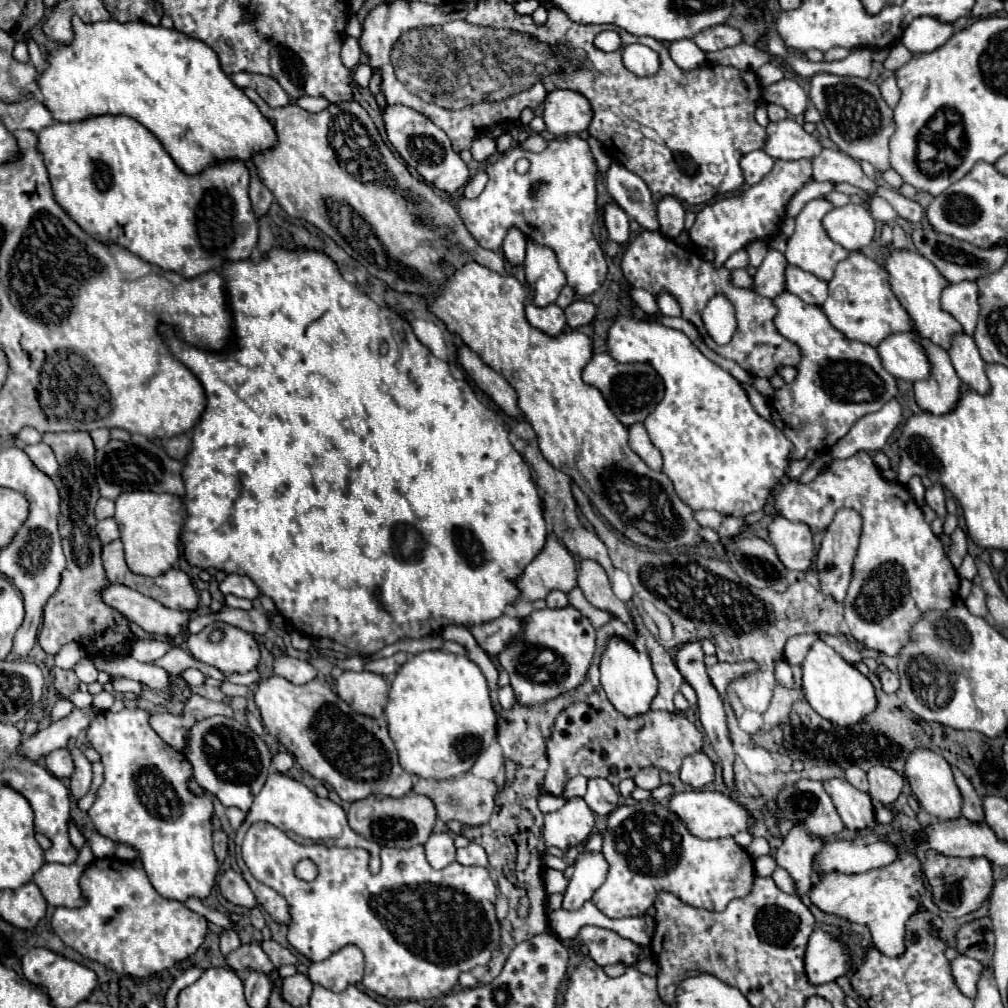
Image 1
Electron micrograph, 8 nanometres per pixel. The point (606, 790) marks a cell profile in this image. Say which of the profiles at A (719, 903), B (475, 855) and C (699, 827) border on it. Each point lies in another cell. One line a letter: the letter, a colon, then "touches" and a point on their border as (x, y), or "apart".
A: touches (613, 809)
B: apart
C: apart

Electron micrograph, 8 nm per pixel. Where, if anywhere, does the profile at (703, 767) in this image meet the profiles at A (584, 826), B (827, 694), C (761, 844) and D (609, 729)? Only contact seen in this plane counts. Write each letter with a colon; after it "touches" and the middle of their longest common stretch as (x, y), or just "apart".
A: apart
B: apart
C: apart
D: touches (685, 757)

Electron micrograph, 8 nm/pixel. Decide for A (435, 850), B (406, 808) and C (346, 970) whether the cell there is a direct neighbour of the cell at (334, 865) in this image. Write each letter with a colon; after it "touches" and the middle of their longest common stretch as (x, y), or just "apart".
A: touches (430, 864)
B: touches (401, 847)
C: touches (340, 949)

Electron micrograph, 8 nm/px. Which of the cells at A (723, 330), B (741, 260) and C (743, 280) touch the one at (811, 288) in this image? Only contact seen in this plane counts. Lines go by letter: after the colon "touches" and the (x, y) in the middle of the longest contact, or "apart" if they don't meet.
A: apart
B: apart
C: apart

